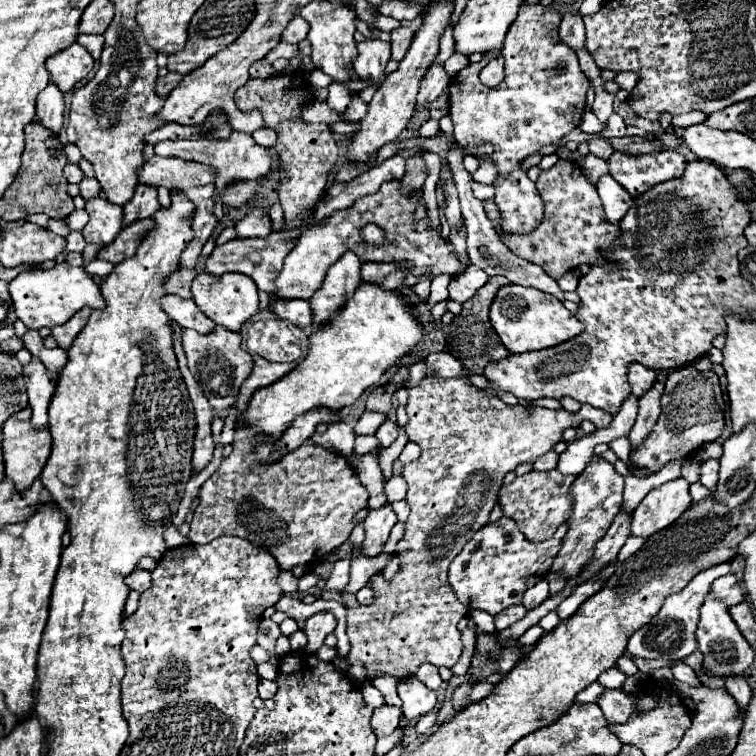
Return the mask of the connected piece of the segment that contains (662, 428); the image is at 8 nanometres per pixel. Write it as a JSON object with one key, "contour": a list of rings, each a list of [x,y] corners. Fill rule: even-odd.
{"contour":[[[693,366],[675,368],[669,372],[661,398],[661,416],[649,436],[631,450],[629,472],[645,468],[647,474],[659,472],[665,464],[691,456],[697,448],[721,436],[725,426],[725,402],[719,378],[713,370],[699,372]]]}

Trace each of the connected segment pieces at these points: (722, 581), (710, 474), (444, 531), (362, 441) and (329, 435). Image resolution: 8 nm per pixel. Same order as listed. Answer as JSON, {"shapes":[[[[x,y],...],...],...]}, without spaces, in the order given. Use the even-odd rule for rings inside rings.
{"shapes":[[[[735,574],[721,576],[721,578],[713,584],[711,592],[713,592],[719,600],[723,600],[727,606],[733,606],[733,604],[737,604],[737,602],[743,602],[743,600],[745,600],[743,588],[739,586],[739,580],[737,580],[737,576],[735,576]]],[[[709,460],[701,464],[701,484],[709,488],[711,492],[717,488],[717,478],[719,478],[719,460]]],[[[423,378],[415,388],[409,388],[409,402],[405,406],[409,422],[405,426],[411,442],[421,446],[421,456],[403,470],[403,478],[409,482],[407,502],[411,514],[405,520],[405,536],[399,540],[395,554],[399,554],[401,570],[393,580],[385,580],[383,574],[375,574],[369,586],[377,592],[371,606],[357,606],[347,610],[347,636],[351,640],[351,652],[347,662],[365,662],[367,680],[391,674],[395,678],[413,676],[423,662],[435,666],[453,668],[463,654],[461,634],[457,622],[467,616],[467,606],[453,596],[453,588],[447,580],[449,564],[463,550],[463,546],[473,538],[473,534],[483,528],[489,520],[493,506],[497,504],[497,492],[503,484],[503,476],[515,470],[523,462],[535,462],[539,456],[549,452],[557,442],[563,440],[567,428],[579,428],[583,420],[593,422],[597,428],[605,428],[611,422],[611,414],[589,404],[583,404],[579,412],[571,414],[567,410],[547,410],[533,406],[531,410],[523,406],[507,406],[499,398],[483,394],[481,388],[469,386],[467,378]]],[[[357,436],[357,442],[355,442],[355,454],[367,454],[367,452],[379,452],[381,446],[379,446],[379,440],[375,436]]],[[[335,422],[327,428],[325,434],[313,434],[311,440],[319,446],[325,446],[331,452],[337,452],[341,456],[349,456],[353,452],[353,440],[355,440],[355,432],[349,424],[345,422]],[[319,438],[319,442],[315,440]]]]}

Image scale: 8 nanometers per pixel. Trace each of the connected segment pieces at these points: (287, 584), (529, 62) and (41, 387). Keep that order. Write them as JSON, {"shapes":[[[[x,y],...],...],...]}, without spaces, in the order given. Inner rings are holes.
{"shapes":[[[[283,570],[281,574],[279,574],[279,586],[283,588],[283,592],[287,592],[287,594],[291,594],[291,592],[297,592],[297,582],[299,582],[299,578],[297,576],[293,576],[293,572],[289,570]]],[[[523,2],[519,8],[519,16],[511,24],[505,38],[505,46],[501,50],[501,56],[505,58],[505,80],[493,90],[489,90],[479,82],[479,72],[485,66],[485,62],[489,62],[489,56],[483,56],[481,62],[463,68],[449,84],[449,94],[451,94],[449,116],[455,126],[453,134],[457,144],[467,148],[469,150],[467,154],[477,156],[479,160],[489,160],[497,168],[495,204],[501,214],[499,228],[505,234],[529,234],[543,220],[543,200],[535,188],[535,182],[529,180],[527,170],[521,168],[521,162],[539,148],[559,142],[567,132],[577,128],[585,112],[585,96],[589,84],[585,84],[585,76],[581,76],[575,50],[559,40],[559,24],[561,24],[561,14],[553,6]],[[481,144],[493,144],[495,152],[491,156],[477,154],[475,148]]],[[[33,356],[31,362],[23,366],[23,378],[25,378],[27,394],[29,394],[29,404],[33,410],[33,416],[31,416],[33,428],[47,426],[47,408],[55,392],[53,382],[57,382],[57,374],[51,374],[43,366],[43,362],[37,356]]]]}

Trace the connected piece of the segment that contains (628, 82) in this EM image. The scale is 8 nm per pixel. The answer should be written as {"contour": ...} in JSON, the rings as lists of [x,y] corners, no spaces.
{"contour":[[[619,72],[617,74],[617,78],[615,78],[615,82],[623,88],[623,90],[627,90],[627,92],[631,92],[633,88],[635,88],[635,84],[639,82],[639,74],[637,72]]]}

